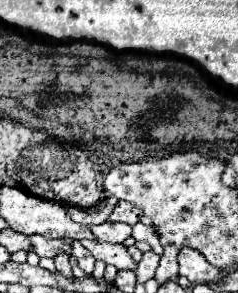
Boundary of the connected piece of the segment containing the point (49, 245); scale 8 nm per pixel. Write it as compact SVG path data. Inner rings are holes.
M33 235L29 239L33 245L33 251L39 257L55 257L57 251L65 251L65 253L71 251L71 243L67 239L45 239L45 237L37 237L37 235Z

